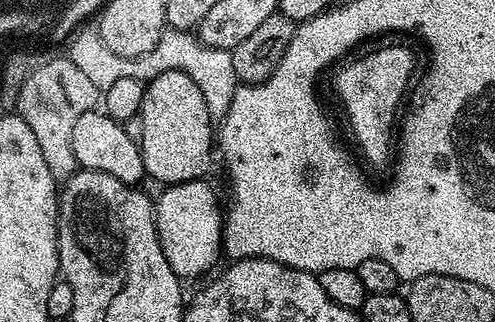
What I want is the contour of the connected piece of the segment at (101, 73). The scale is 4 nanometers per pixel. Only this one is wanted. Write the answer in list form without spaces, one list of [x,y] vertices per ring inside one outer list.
[[[84,26],[75,32],[69,43],[69,58],[73,65],[77,65],[77,69],[81,69],[81,73],[85,73],[85,77],[89,77],[89,81],[93,81],[95,87],[105,89],[113,85],[113,81],[121,81],[121,77],[150,81],[166,71],[184,71],[189,73],[189,77],[193,77],[193,81],[197,81],[197,89],[201,89],[201,97],[205,97],[205,105],[209,105],[212,120],[221,121],[229,113],[229,105],[237,86],[230,51],[205,45],[192,32],[167,29],[153,50],[130,59],[121,57],[121,53],[113,53],[113,49],[105,45],[98,30],[90,26]]]

